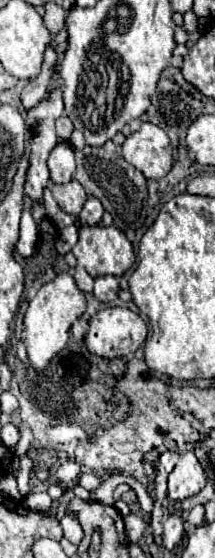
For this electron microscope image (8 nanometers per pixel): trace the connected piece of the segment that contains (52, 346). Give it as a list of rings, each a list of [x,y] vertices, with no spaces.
[[[59,273],[51,283],[45,283],[37,295],[29,301],[23,325],[25,325],[25,347],[31,365],[41,371],[49,361],[65,349],[69,341],[69,329],[77,317],[81,317],[85,311],[85,295],[77,289],[75,281],[67,273]]]

